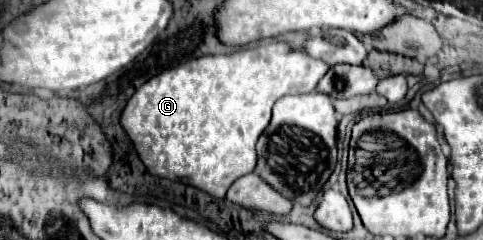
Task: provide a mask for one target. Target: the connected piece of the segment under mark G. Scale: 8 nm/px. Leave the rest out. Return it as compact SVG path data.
M263 42L239 48L231 54L207 54L147 80L127 102L121 114L121 126L133 140L135 150L151 174L197 186L217 198L225 198L229 186L235 182L227 194L227 200L251 210L287 214L291 210L291 202L269 186L257 172L253 172L257 164L255 144L271 120L275 100L287 94L305 94L315 90L317 82L329 68L331 66L327 62L311 58L305 48L295 50L287 42Z

